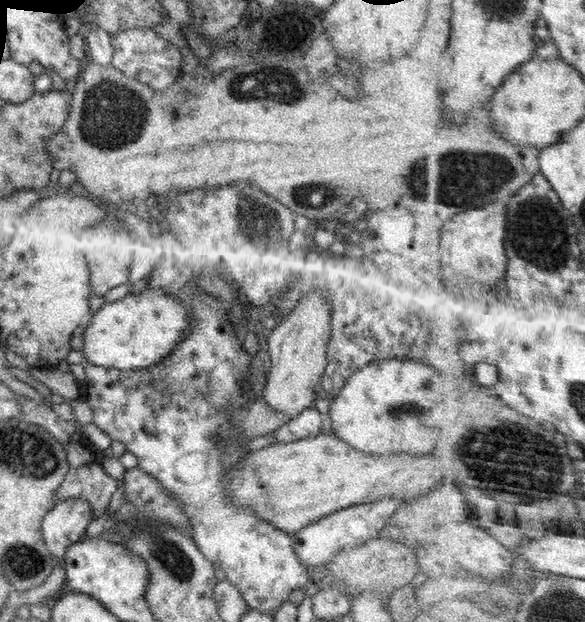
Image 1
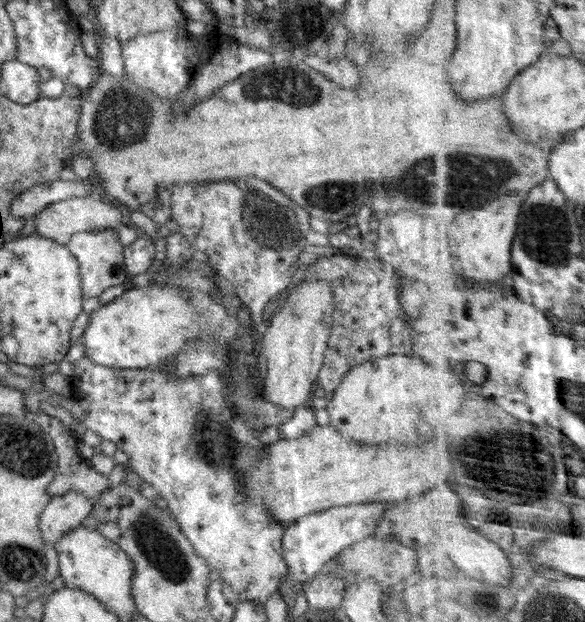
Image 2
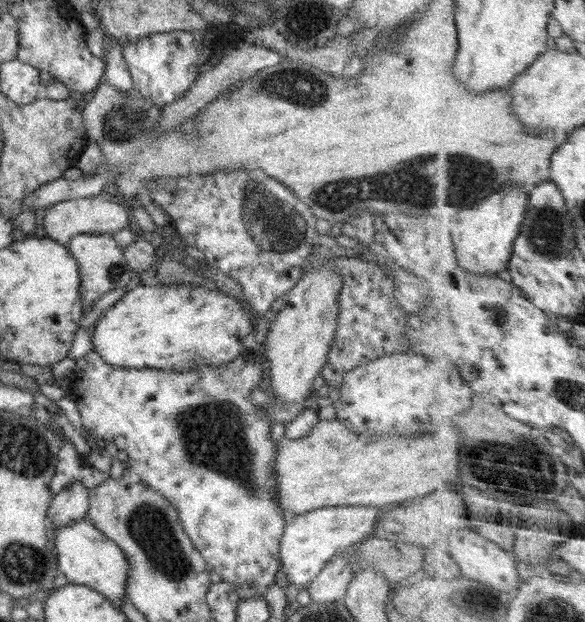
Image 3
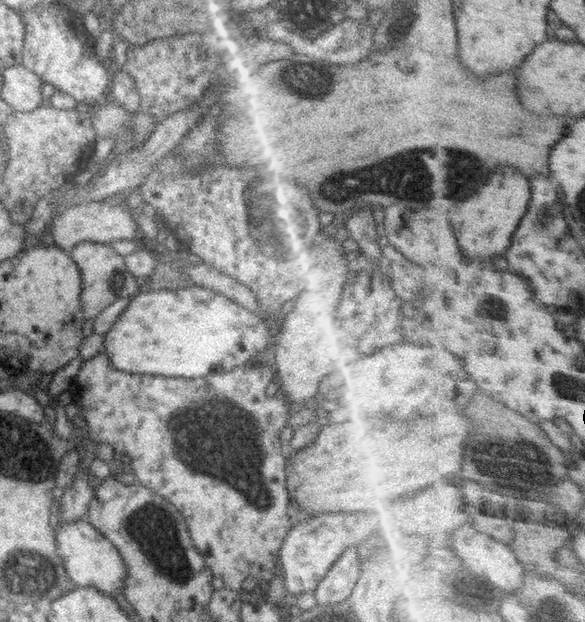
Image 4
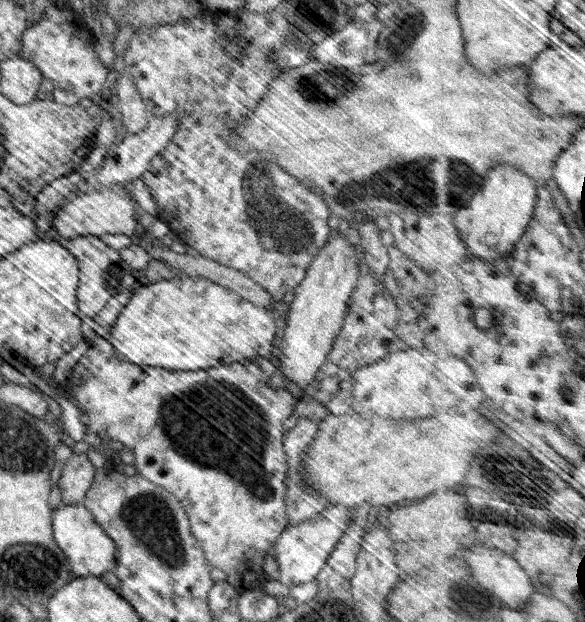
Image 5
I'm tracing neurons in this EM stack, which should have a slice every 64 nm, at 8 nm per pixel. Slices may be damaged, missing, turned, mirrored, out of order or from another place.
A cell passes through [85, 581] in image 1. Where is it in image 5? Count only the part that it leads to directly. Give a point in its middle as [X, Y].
[91, 554]

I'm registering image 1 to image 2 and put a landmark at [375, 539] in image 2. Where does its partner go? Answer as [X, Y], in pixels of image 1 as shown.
[383, 540]

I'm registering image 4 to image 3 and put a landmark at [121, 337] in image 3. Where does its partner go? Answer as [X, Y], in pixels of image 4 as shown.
[124, 344]

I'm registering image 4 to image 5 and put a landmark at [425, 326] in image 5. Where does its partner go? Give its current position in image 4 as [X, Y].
[422, 319]

